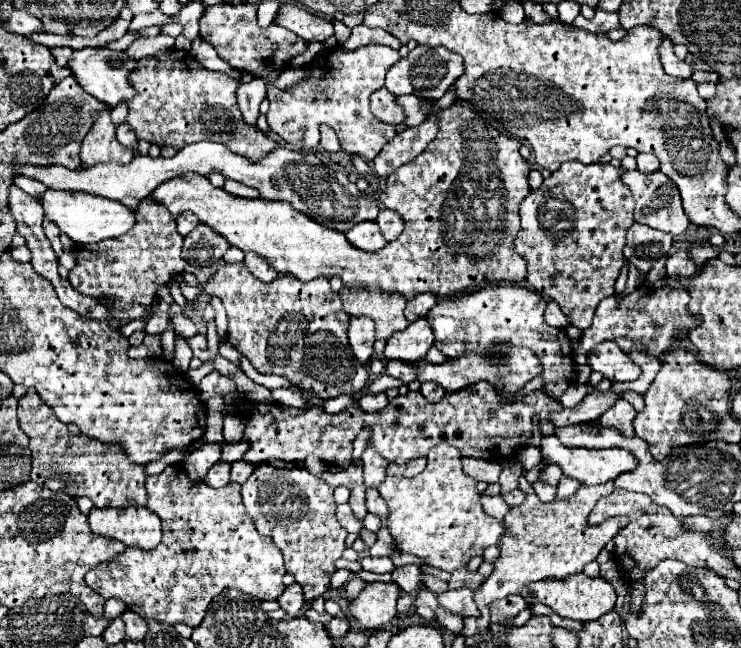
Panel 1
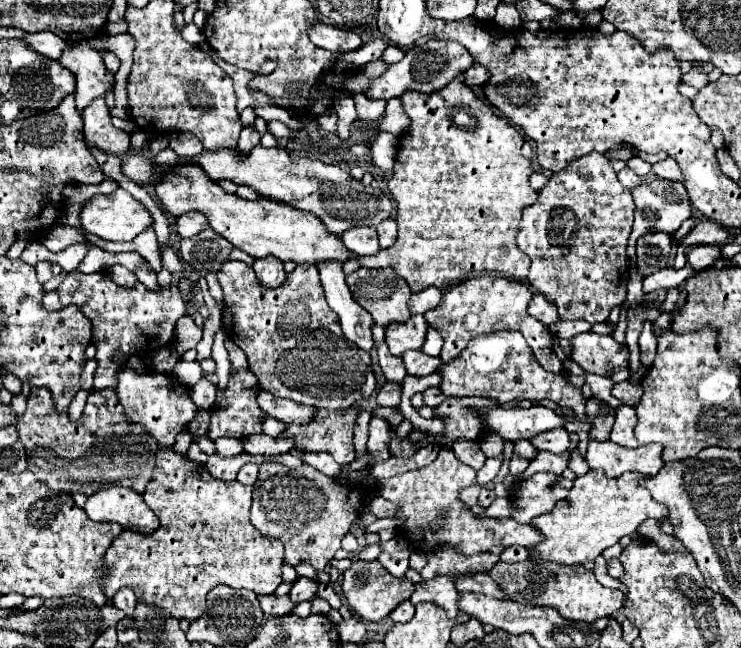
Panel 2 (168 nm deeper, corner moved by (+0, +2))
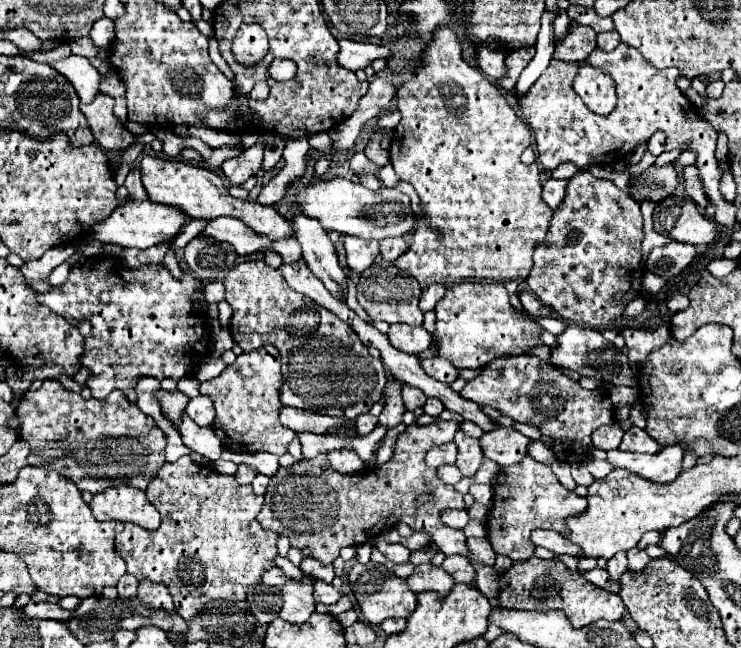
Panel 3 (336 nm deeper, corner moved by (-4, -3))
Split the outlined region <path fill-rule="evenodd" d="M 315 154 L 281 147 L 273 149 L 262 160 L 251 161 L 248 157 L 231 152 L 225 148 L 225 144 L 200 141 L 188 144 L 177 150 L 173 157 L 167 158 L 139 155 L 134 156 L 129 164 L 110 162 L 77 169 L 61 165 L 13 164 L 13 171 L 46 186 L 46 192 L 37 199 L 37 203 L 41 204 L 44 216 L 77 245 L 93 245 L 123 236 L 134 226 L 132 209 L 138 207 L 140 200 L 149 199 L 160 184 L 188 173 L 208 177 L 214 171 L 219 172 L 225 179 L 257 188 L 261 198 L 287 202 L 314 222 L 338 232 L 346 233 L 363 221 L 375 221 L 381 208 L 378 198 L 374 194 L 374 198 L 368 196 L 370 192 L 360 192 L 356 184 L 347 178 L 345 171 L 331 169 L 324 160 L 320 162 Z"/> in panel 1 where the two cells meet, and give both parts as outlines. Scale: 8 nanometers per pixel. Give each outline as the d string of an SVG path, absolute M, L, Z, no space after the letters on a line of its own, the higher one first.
M200 141L188 144L185 148L177 150L173 157L150 158L147 156L134 156L129 164L101 163L77 169L65 168L61 165L18 165L13 164L16 174L27 176L42 182L46 188L61 191L78 191L93 194L109 200L119 200L122 204L135 209L140 200L149 199L156 187L176 176L196 173L208 177L212 172L219 172L225 179L241 182L248 187L257 188L261 198L273 201L284 201L299 210L304 215L318 222L321 226L331 228L338 232L346 233L356 224L363 221L375 221L379 216L380 208L376 196L368 196L370 192L360 192L356 184L350 182L347 173L331 169L320 162L316 152L289 150L289 148L275 148L262 158L251 161L248 157L238 156L225 148L225 144L212 141Z
M47 188L37 199L41 204L44 216L58 226L77 245L93 245L109 238L123 236L132 229L135 216L132 209L119 200L109 200L93 194L78 191L61 191Z

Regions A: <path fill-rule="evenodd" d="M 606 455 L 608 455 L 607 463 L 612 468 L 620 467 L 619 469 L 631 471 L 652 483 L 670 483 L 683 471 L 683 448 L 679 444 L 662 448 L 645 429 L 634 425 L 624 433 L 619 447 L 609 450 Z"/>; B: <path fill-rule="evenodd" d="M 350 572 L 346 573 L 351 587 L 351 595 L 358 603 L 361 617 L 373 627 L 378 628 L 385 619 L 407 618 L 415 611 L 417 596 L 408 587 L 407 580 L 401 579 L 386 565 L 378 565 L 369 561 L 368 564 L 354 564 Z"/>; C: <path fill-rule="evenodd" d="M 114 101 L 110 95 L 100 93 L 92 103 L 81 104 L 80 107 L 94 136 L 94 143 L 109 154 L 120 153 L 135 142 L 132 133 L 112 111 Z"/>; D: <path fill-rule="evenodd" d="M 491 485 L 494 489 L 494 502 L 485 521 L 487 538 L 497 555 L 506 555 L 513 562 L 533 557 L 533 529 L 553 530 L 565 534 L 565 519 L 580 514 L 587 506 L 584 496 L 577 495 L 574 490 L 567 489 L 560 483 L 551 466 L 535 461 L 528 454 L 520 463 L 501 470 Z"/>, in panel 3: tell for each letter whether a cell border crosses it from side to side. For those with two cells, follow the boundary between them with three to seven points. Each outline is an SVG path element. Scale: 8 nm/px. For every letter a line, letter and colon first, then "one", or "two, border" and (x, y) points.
A: two, border (616, 448), (644, 453), (652, 453), (662, 449)
B: one
C: one
D: one

